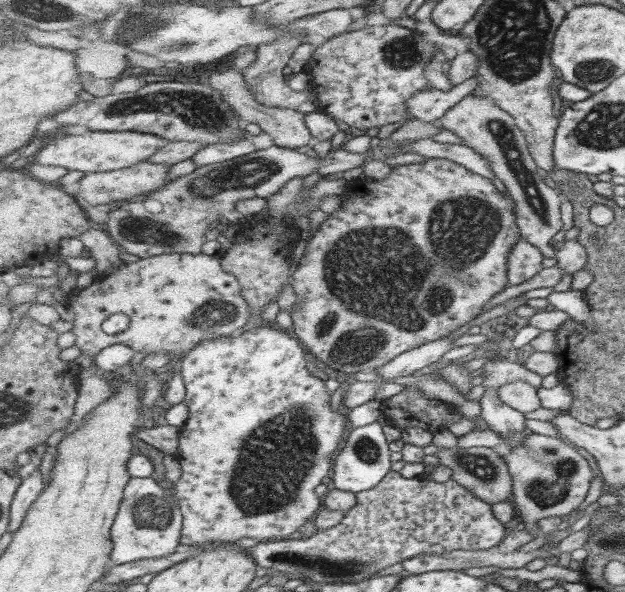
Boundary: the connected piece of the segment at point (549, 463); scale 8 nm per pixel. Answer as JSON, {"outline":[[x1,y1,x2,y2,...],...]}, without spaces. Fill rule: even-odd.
{"outline":[[533,433,526,445,503,450,514,478,512,503,524,515,527,524,532,522,536,525,546,517,568,515,586,501,592,489,594,469,575,445,568,445,558,437]]}

